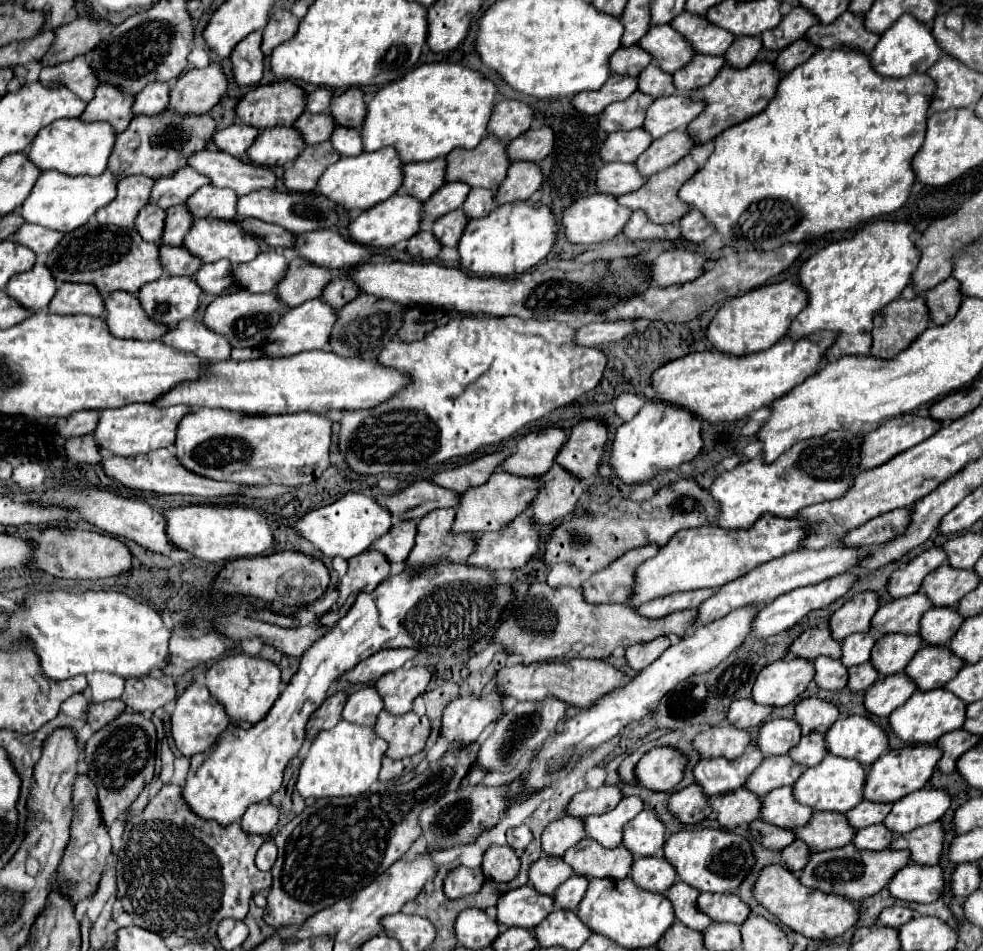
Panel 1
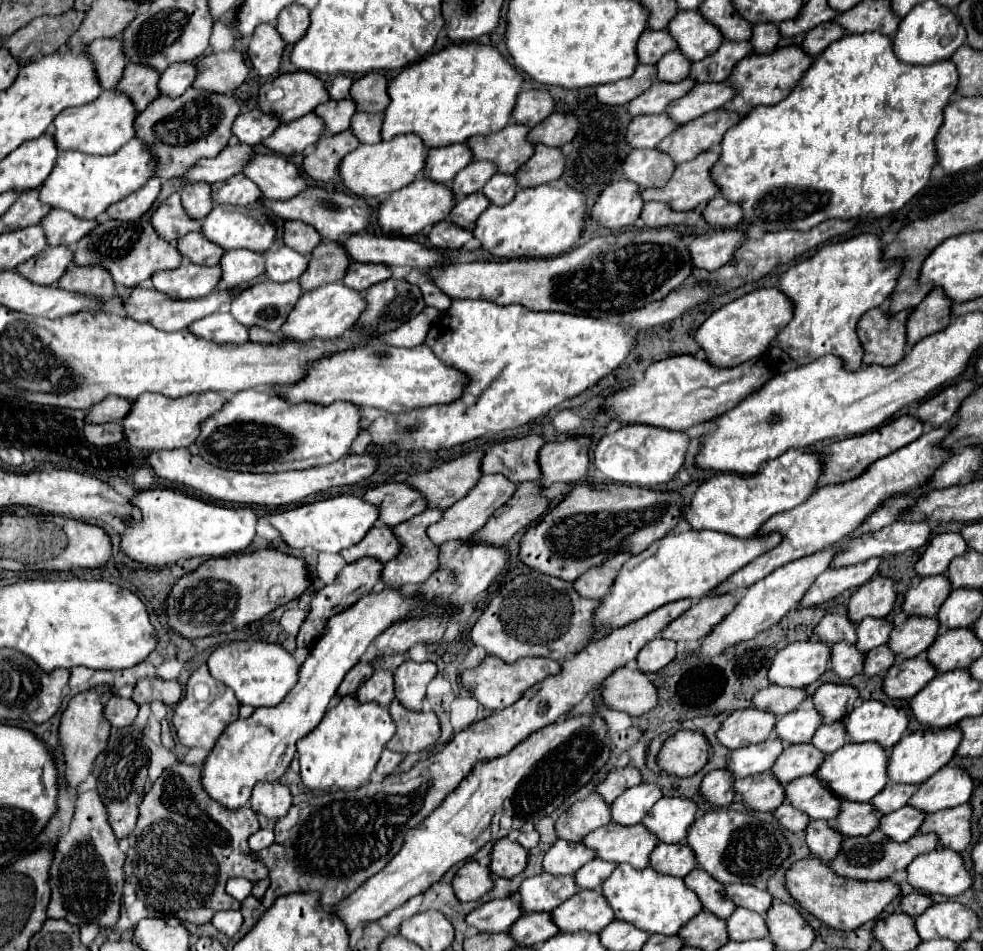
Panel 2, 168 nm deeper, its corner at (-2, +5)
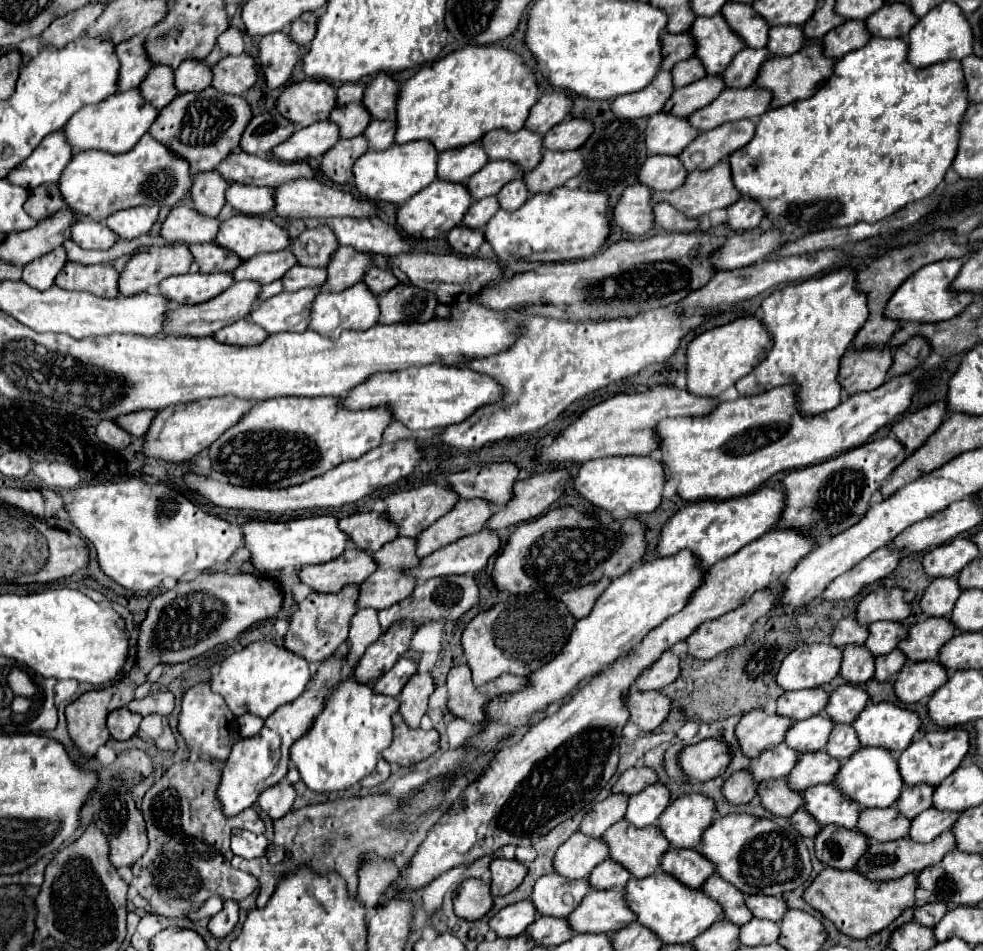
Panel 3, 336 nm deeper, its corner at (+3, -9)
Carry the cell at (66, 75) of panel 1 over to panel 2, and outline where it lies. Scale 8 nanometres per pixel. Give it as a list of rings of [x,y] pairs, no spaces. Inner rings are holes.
[[[99,38],[99,40],[91,42],[85,48],[85,52],[91,54],[91,58],[97,66],[101,86],[105,90],[115,88],[119,78],[123,76],[125,66],[127,66],[127,58],[123,54],[123,40],[119,40],[119,38]]]

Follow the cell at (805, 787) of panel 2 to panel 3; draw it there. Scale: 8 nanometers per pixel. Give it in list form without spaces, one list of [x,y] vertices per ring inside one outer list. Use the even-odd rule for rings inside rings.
[[[816,784],[802,792],[804,804],[802,810],[806,810],[820,826],[838,824],[842,828],[856,828],[860,806],[856,802],[850,802],[844,794],[840,794],[830,784]]]

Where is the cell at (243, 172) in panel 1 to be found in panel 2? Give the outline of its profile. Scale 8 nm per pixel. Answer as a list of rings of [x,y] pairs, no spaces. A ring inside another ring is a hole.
[[[277,154],[255,156],[243,174],[247,174],[247,178],[263,190],[263,198],[269,200],[289,200],[313,188],[313,182],[291,160]]]

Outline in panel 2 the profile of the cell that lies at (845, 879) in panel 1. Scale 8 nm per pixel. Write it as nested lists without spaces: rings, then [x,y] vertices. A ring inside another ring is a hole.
[[[875,830],[869,836],[845,838],[837,858],[833,862],[829,862],[829,864],[831,864],[831,868],[835,868],[839,874],[843,874],[847,878],[883,880],[883,878],[891,878],[897,870],[905,870],[919,854],[931,852],[937,846],[939,846],[939,838],[933,832],[931,834],[915,834],[907,842],[895,842],[889,836],[885,836],[881,830]]]

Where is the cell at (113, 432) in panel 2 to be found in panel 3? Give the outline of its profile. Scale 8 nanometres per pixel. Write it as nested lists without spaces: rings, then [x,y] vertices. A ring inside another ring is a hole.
[[[102,420],[96,428],[96,436],[110,448],[126,448],[130,444],[130,434],[120,430],[114,420]]]

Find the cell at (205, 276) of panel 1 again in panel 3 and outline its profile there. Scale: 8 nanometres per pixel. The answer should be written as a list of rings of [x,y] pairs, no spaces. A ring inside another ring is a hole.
[[[280,250],[272,254],[258,254],[250,260],[244,260],[234,272],[234,280],[254,280],[258,284],[270,284],[274,280],[280,280],[286,270],[290,270],[296,264],[296,258],[290,250]]]

